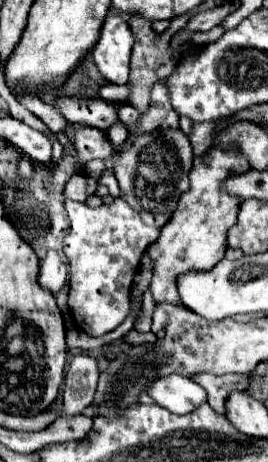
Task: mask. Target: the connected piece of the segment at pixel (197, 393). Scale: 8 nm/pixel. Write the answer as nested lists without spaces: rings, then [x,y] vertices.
[[[171,374],[159,378],[153,386],[149,396],[163,408],[175,414],[189,414],[197,410],[203,402],[207,402],[207,392],[191,378],[183,378],[179,374]]]

